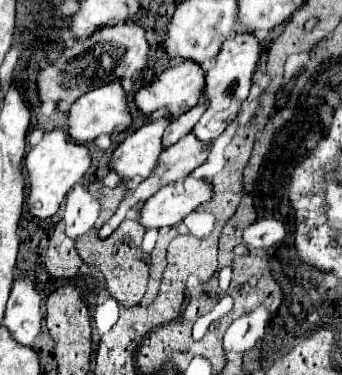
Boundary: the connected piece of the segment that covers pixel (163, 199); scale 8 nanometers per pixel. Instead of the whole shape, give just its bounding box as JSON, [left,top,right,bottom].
[141,177,213,227]

